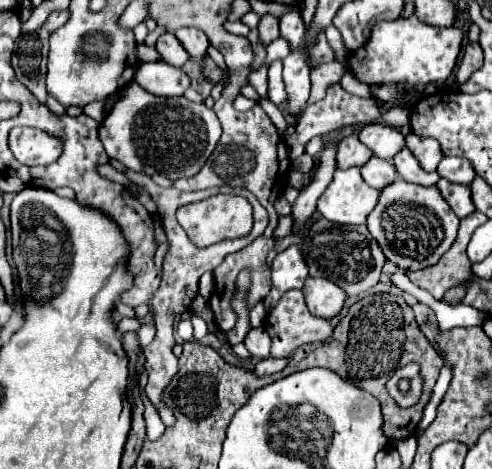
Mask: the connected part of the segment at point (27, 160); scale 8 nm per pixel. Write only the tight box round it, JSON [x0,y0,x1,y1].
[10,128,62,166]

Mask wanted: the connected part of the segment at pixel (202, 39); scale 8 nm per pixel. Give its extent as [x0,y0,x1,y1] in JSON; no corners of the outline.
[174,28,210,58]

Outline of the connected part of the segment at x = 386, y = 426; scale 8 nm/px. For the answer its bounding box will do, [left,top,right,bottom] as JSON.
[278,294,444,440]

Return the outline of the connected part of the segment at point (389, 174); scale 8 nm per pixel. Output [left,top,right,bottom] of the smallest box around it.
[362,156,398,190]

